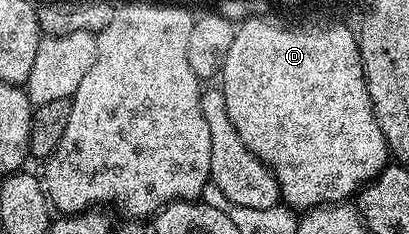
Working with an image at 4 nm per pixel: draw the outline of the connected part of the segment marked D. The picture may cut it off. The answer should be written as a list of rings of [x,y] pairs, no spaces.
[[[249,17],[234,29],[219,75],[227,116],[239,132],[239,140],[273,171],[285,206],[304,212],[314,206],[344,203],[377,177],[391,158],[367,92],[357,35],[341,22],[318,30],[288,30],[267,19]]]

